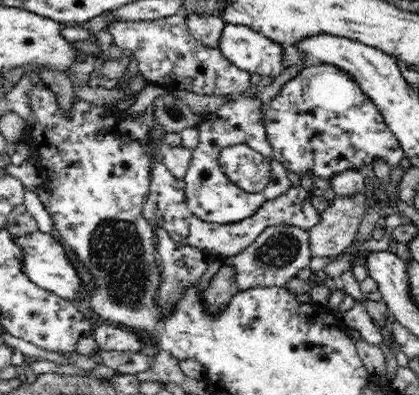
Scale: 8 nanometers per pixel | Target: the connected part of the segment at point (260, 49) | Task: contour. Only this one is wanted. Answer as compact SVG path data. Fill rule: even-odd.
M225 24L219 43L223 57L239 69L265 79L276 79L285 70L282 57L284 46L247 24Z

